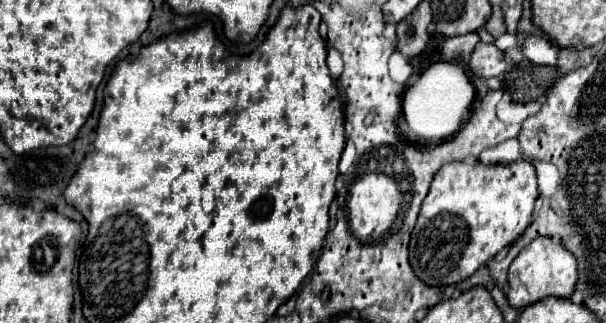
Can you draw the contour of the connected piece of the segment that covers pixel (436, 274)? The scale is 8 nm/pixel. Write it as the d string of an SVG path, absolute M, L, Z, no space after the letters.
M519 159L509 167L483 165L479 161L455 161L443 165L431 181L429 193L419 211L419 219L411 231L409 263L413 267L413 273L429 287L445 287L465 281L503 247L511 245L517 237L523 235L531 223L537 197L537 175L535 167L529 161Z

